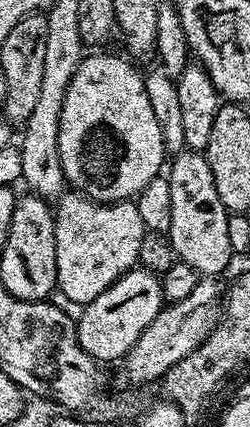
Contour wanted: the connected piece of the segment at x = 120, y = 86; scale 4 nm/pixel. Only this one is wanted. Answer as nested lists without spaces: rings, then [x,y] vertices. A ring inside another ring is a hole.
[[[90,52],[83,57],[66,89],[60,112],[58,152],[60,164],[66,177],[66,186],[93,202],[125,202],[133,199],[148,184],[159,177],[168,162],[166,145],[160,124],[148,104],[148,92],[143,75],[133,66],[114,54]]]

